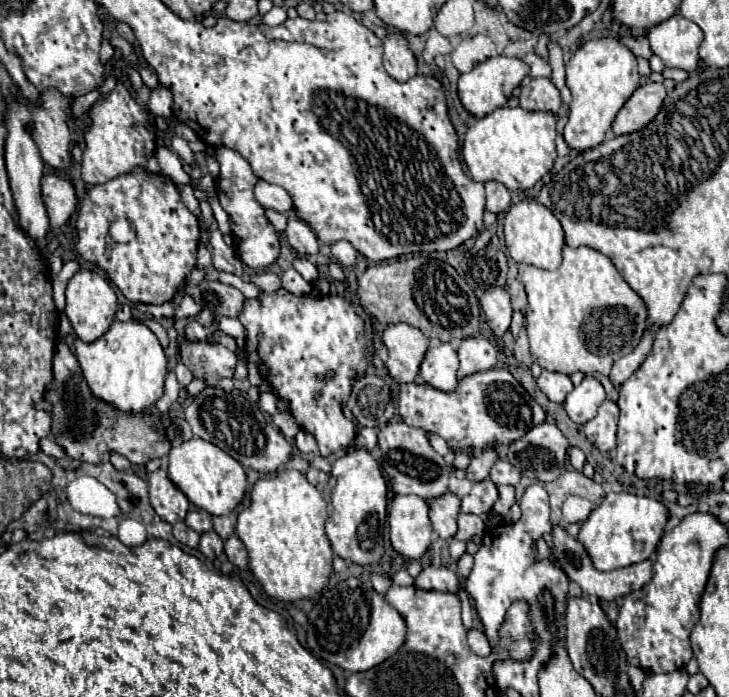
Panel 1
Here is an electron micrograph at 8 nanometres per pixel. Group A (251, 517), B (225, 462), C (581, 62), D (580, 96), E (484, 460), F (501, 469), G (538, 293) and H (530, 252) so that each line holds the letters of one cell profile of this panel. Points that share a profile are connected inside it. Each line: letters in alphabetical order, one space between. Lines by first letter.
A
B
C D
E
F
G
H

